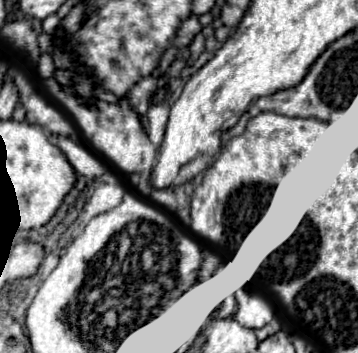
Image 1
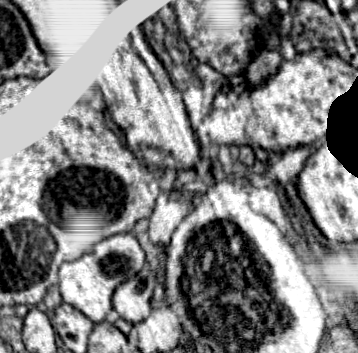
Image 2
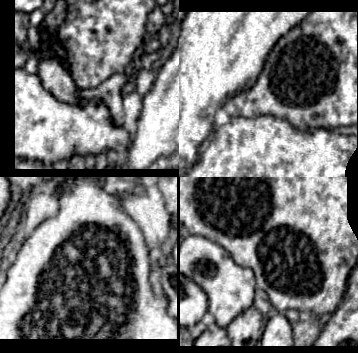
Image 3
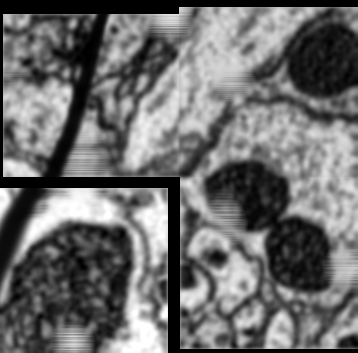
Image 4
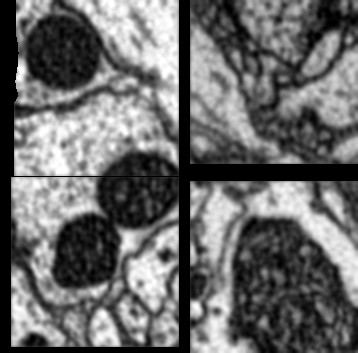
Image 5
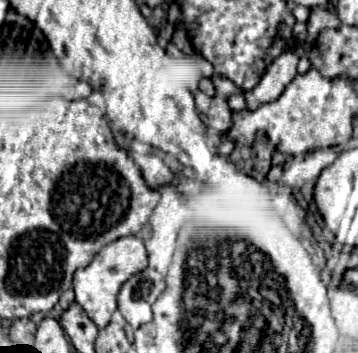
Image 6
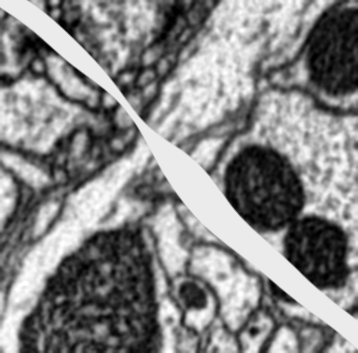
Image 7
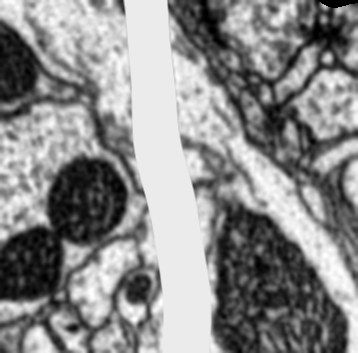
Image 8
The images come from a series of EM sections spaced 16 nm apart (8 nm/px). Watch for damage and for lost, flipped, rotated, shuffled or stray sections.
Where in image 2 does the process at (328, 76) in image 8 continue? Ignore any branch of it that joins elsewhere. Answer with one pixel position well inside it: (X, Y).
(306, 103)

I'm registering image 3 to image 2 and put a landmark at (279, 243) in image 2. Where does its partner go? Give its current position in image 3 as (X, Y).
(31, 250)

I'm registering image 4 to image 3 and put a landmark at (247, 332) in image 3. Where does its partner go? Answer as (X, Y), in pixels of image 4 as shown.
(251, 323)

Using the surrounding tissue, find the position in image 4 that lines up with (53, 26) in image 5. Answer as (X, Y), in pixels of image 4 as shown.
(337, 36)

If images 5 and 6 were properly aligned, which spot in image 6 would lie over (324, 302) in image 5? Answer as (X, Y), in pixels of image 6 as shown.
(272, 310)

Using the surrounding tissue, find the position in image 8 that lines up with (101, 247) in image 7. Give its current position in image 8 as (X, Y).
(263, 230)

